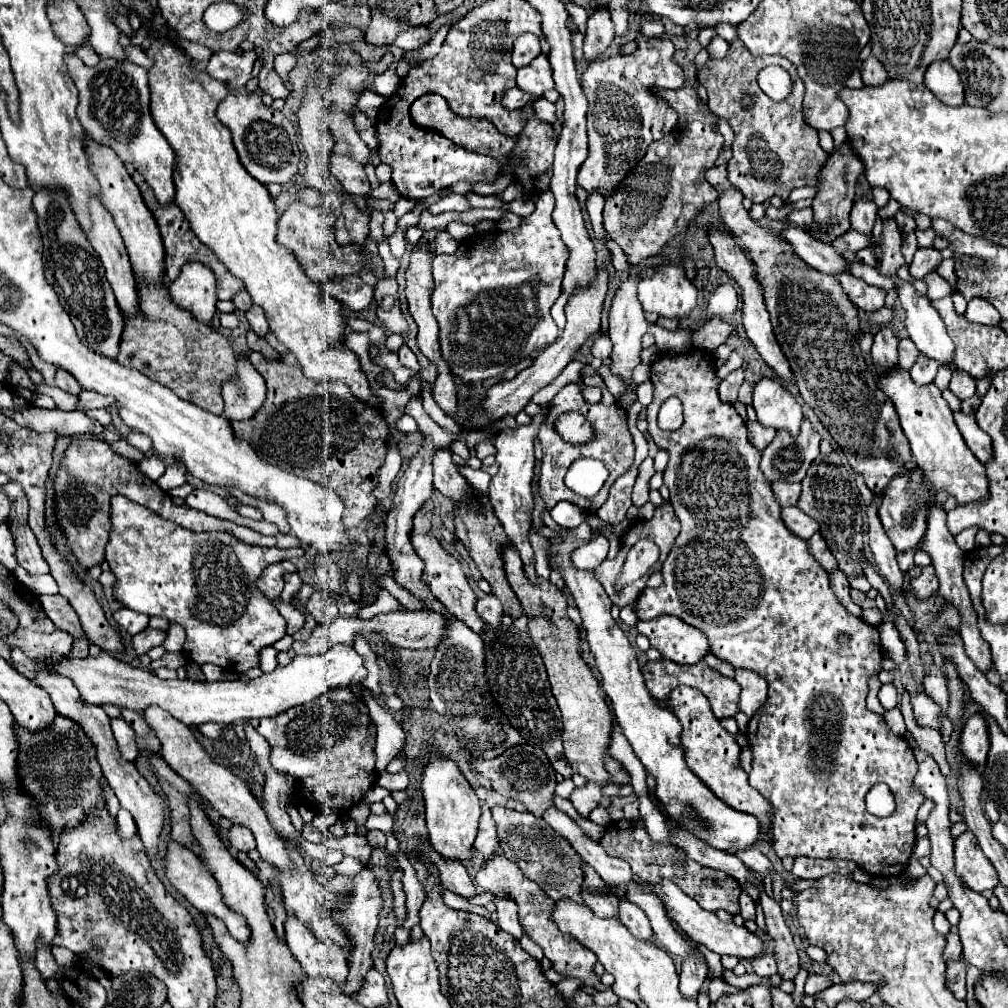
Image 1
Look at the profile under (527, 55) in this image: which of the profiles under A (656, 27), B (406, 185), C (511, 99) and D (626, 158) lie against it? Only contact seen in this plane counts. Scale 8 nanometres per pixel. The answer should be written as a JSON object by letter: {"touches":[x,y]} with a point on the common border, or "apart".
{"A":"apart","B":{"touches":[511,55]},"C":"apart","D":"apart"}

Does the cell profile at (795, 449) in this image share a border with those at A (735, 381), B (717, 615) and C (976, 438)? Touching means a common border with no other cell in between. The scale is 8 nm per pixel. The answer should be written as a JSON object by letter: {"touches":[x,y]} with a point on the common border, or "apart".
{"A":"apart","B":{"touches":[762,471]},"C":"apart"}

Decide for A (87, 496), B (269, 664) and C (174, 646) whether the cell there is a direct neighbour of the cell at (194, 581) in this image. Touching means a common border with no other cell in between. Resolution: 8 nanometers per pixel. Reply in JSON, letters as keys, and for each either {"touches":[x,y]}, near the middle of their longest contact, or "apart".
{"A":{"touches":[176,524]},"B":{"touches":[261,653]},"C":{"touches":[183,633]}}

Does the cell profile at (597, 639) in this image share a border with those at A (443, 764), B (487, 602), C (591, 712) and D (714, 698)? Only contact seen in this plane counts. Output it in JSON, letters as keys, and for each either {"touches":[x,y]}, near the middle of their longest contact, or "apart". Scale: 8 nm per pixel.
{"A":"apart","B":"apart","C":{"touches":[602,688]},"D":{"touches":[646,685]}}

